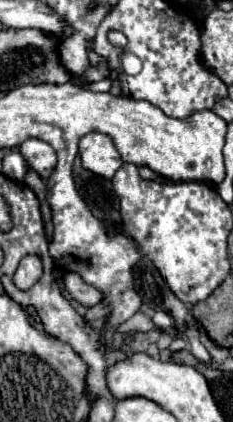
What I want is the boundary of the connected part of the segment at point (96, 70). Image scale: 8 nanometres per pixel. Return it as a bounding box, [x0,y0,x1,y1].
[74,39,110,83]

